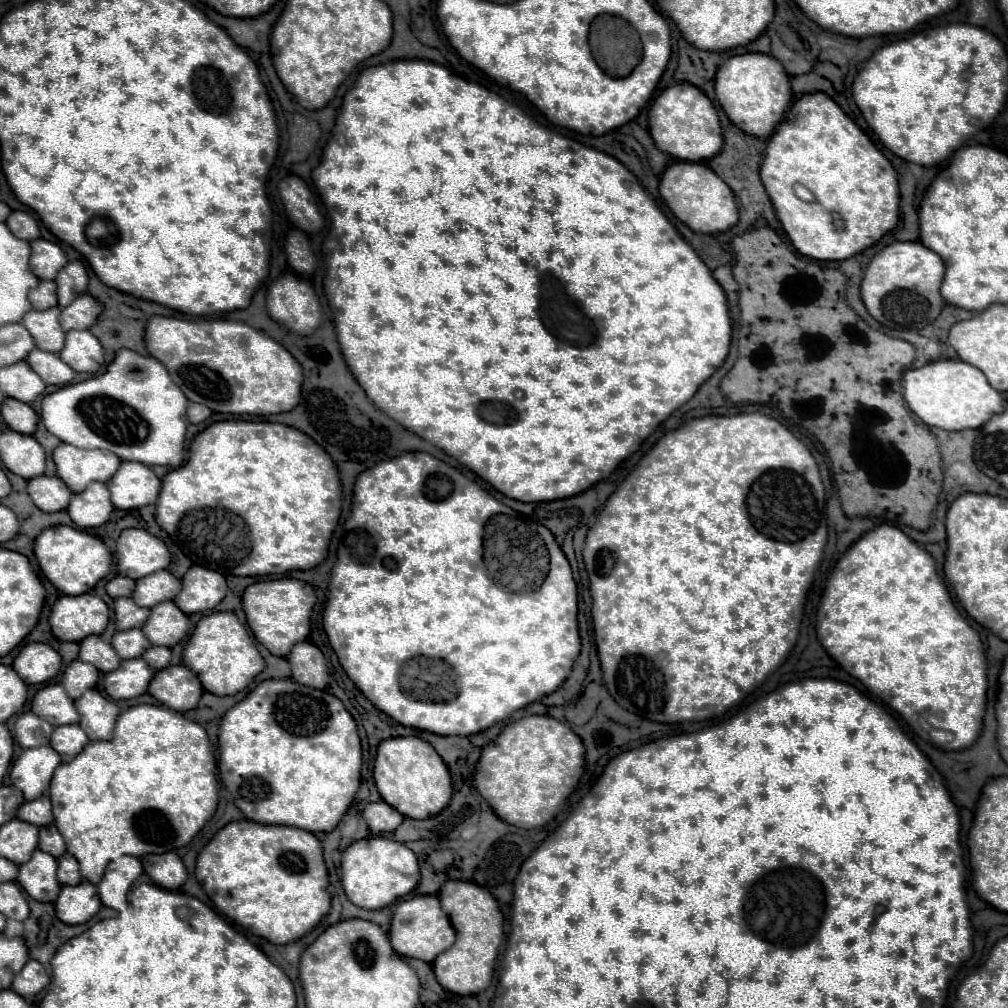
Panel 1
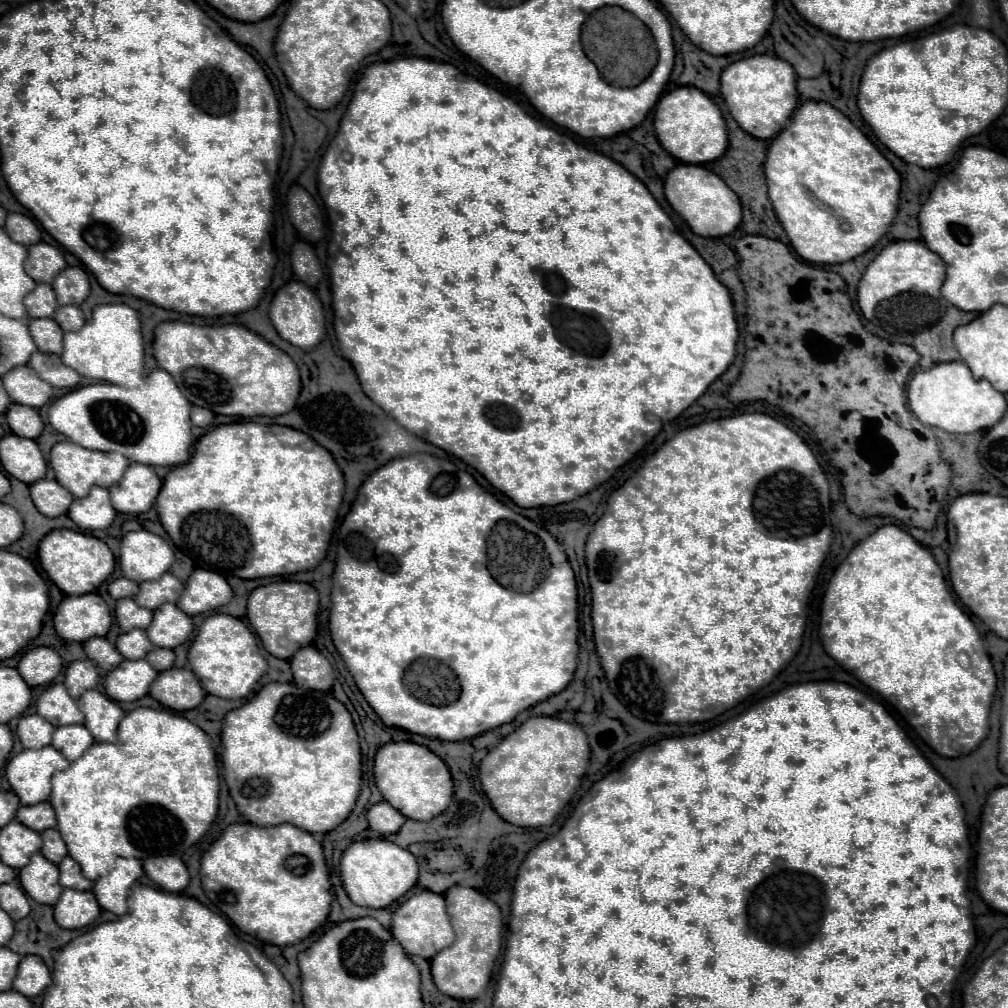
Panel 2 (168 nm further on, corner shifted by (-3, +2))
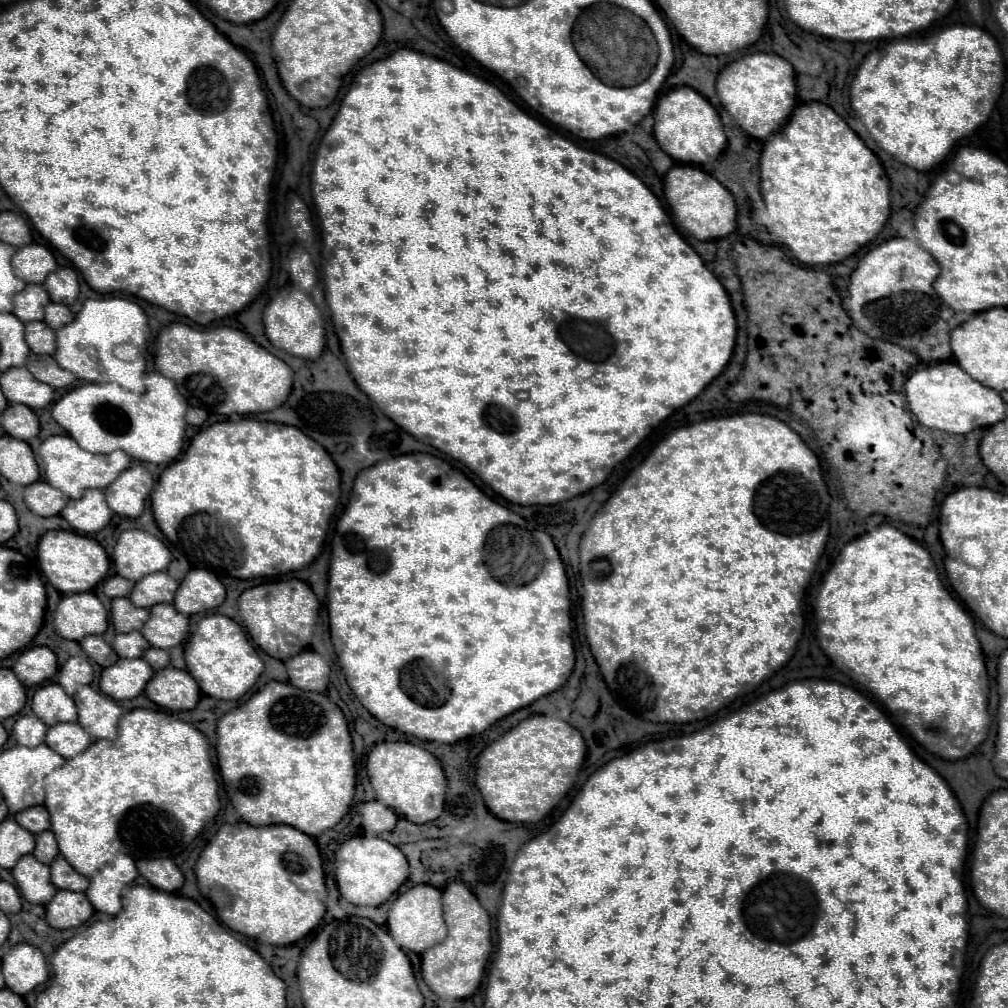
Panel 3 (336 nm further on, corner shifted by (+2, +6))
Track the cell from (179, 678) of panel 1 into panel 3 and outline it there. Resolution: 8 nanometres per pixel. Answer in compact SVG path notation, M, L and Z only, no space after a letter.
M171 666L163 668L163 672L155 672L145 688L145 694L157 706L173 712L191 710L201 698L195 678L187 670L177 670Z

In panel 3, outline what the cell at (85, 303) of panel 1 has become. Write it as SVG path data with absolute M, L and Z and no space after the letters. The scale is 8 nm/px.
M55 302L47 304L47 308L45 308L45 320L43 322L49 328L57 330L57 328L69 324L71 320L73 320L73 314L71 314L71 310L65 304L55 304Z

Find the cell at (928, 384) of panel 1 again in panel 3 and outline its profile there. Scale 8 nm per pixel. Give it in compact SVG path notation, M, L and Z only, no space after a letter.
M937 362L913 372L905 384L905 394L909 410L923 426L949 434L967 434L971 430L997 424L1005 416L1005 404L999 392L973 380L955 362Z

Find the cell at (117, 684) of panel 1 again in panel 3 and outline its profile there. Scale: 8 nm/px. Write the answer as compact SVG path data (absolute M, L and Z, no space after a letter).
M119 658L115 664L103 670L101 674L101 690L113 700L131 700L137 698L149 678L153 676L153 668L143 660L125 660Z

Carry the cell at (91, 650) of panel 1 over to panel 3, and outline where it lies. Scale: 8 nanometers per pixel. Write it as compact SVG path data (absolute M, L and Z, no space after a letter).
M85 636L79 644L85 650L85 654L93 662L97 662L99 666L103 666L103 668L111 666L111 664L115 664L115 660L119 660L119 656L115 654L115 650L109 644L105 644L105 640L101 636Z

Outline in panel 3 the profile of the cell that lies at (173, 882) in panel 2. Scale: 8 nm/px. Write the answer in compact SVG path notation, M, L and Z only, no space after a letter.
M149 858L137 862L139 874L163 892L177 892L183 886L183 874L171 858Z

